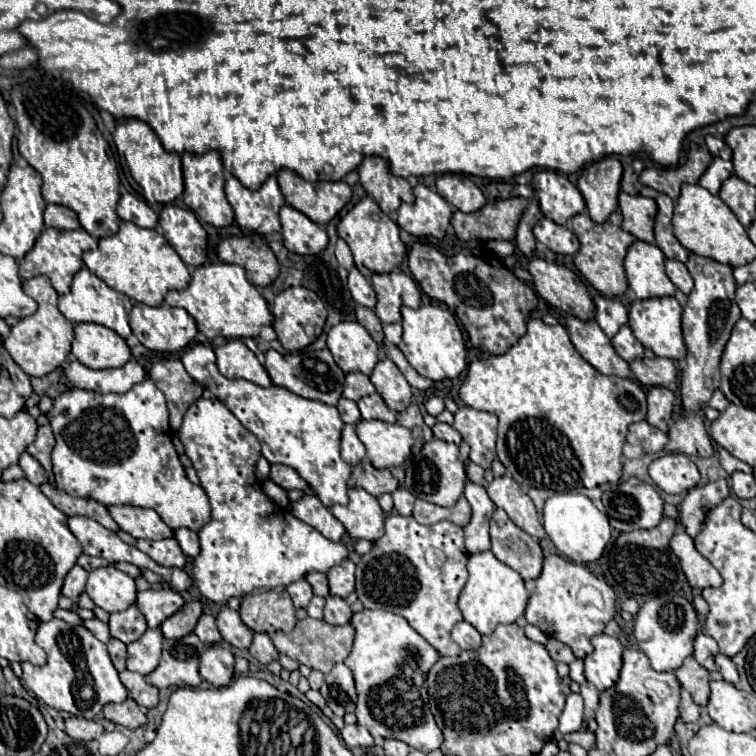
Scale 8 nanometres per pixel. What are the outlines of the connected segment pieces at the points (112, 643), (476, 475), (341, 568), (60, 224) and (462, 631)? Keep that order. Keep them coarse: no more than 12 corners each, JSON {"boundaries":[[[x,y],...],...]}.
{"boundaries":[[[110,638],[110,654],[116,670],[126,668],[126,644]],[[468,464],[466,474],[472,482],[488,486],[484,480],[484,468],[478,464]],[[342,560],[328,572],[330,596],[354,592],[354,568]],[[58,204],[46,206],[46,228],[80,228],[76,212]],[[468,622],[452,628],[452,640],[462,650],[480,646],[480,632]]]}

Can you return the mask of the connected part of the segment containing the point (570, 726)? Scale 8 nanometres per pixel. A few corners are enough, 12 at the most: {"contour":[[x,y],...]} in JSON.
{"contour":[[570,694],[560,732],[582,730],[582,696]]}

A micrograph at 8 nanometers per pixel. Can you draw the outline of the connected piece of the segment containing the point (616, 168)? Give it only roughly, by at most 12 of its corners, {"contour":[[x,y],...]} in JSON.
{"contour":[[614,156],[582,170],[580,188],[594,222],[618,208],[622,164]]}

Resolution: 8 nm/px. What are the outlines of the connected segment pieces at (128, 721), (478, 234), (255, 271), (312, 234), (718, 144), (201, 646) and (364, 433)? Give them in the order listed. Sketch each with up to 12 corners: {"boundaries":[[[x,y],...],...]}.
{"boundaries":[[[132,698],[106,704],[106,720],[130,730],[146,724],[146,714]],[[526,198],[492,200],[454,212],[456,236],[514,240]],[[260,234],[218,244],[218,258],[240,264],[254,286],[278,278],[278,262]],[[280,208],[284,246],[320,254],[328,246],[322,226],[296,208]],[[706,136],[712,156],[730,158],[724,140]],[[196,634],[164,638],[160,664],[146,676],[156,688],[198,686]],[[360,420],[356,432],[374,468],[400,466],[414,434],[400,424]]]}

